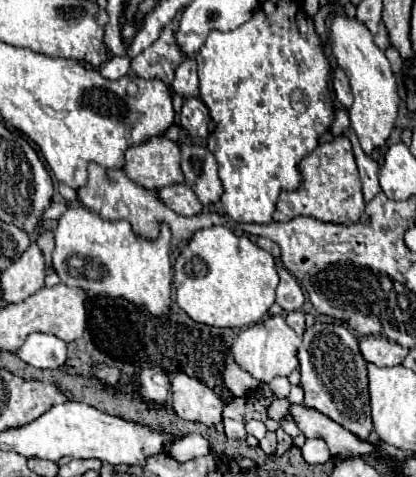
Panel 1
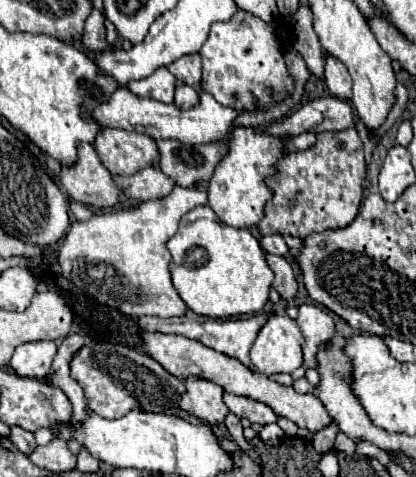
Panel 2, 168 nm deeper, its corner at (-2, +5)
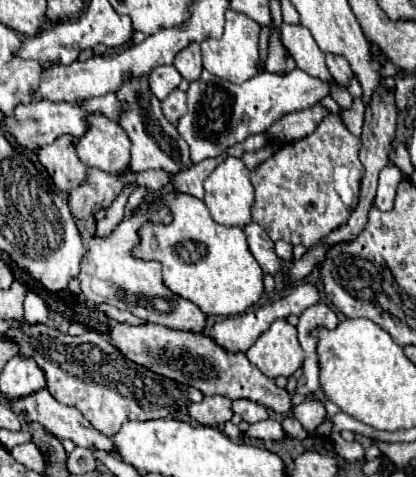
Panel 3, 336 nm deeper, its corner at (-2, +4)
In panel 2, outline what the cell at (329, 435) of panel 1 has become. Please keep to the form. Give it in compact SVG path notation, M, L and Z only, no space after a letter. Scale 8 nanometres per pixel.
M141 332L141 336L143 336L141 350L147 356L151 356L153 360L157 360L169 374L177 376L179 380L185 380L189 376L211 380L211 382L219 384L225 392L231 392L237 396L247 396L247 398L267 404L277 416L283 416L283 418L295 422L299 428L307 428L309 432L319 432L321 428L325 428L331 422L323 402L315 394L299 394L291 386L281 386L275 380L271 380L269 376L251 372L239 360L229 358L217 350L211 350L197 340L191 340L185 336L169 336L169 334L161 334L161 332Z

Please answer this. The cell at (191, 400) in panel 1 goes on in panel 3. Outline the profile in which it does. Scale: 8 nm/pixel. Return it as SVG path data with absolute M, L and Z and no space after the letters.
M223 395L203 397L199 403L191 403L187 409L197 423L209 425L209 427L221 427L225 421L233 417L231 401Z

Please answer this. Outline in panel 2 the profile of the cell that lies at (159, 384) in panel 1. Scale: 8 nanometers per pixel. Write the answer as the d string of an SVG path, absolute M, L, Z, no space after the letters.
M95 340L75 352L71 360L71 378L83 388L89 410L109 420L121 418L131 410L167 412L185 392L185 384L147 354L123 344L103 344Z

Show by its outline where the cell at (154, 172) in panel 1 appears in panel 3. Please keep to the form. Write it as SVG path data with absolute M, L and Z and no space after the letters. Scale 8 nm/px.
M103 115L91 117L91 129L79 139L77 149L79 159L89 167L97 167L107 173L129 169L131 139L119 123L113 123Z

